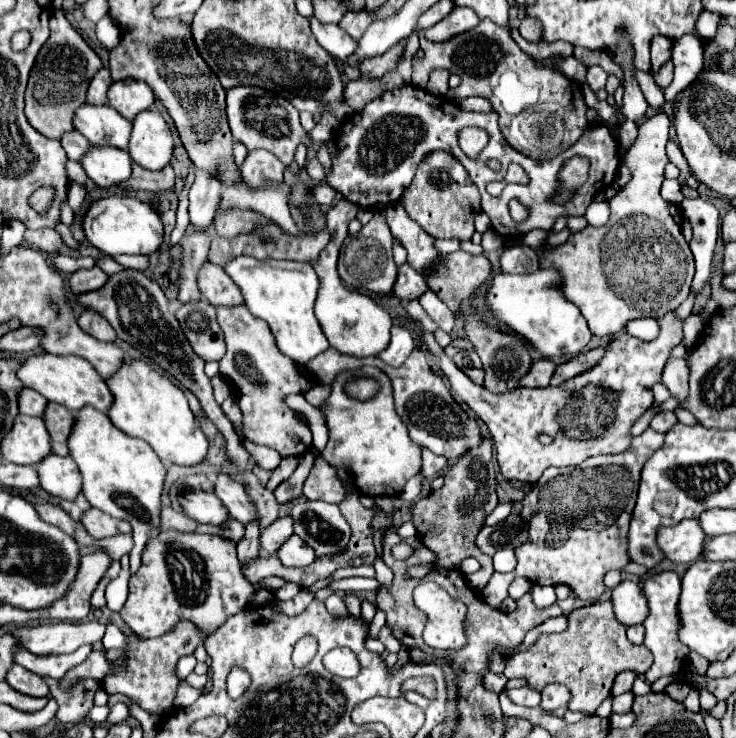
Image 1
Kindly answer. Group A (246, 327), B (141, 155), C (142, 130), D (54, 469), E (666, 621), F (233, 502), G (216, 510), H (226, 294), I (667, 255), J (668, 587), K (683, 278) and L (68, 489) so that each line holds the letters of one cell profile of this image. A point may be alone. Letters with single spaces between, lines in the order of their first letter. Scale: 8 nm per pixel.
A
B C
D L
E J
F
G
H
I K

